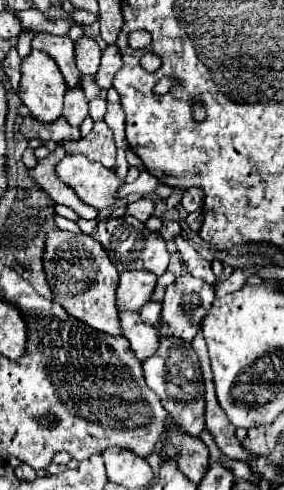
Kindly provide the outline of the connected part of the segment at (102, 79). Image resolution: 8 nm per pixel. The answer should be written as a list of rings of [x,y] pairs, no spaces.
[[[115,44],[108,45],[102,52],[101,64],[98,73],[95,75],[95,83],[99,85],[99,89],[109,89],[111,81],[115,77],[115,73],[121,69],[123,61],[121,61],[121,53]]]

